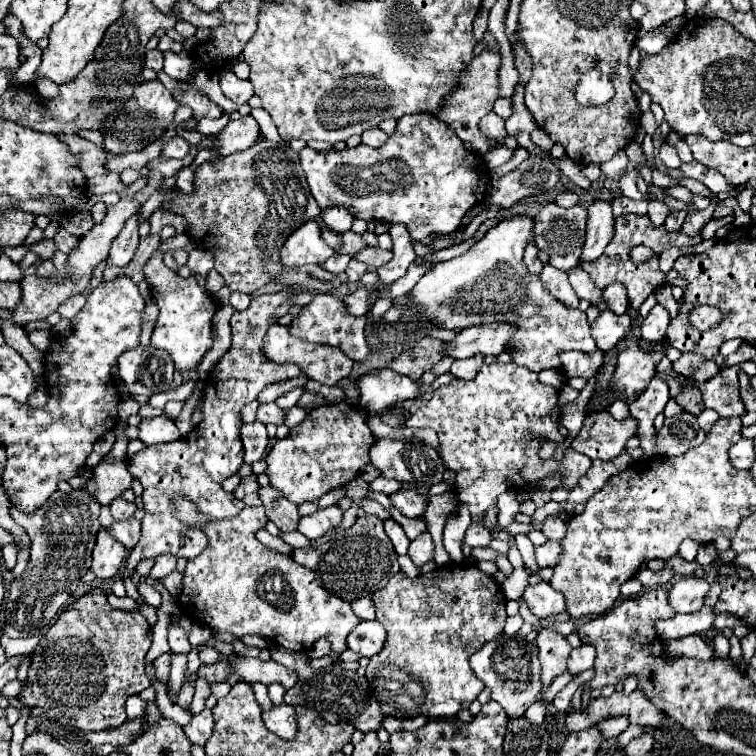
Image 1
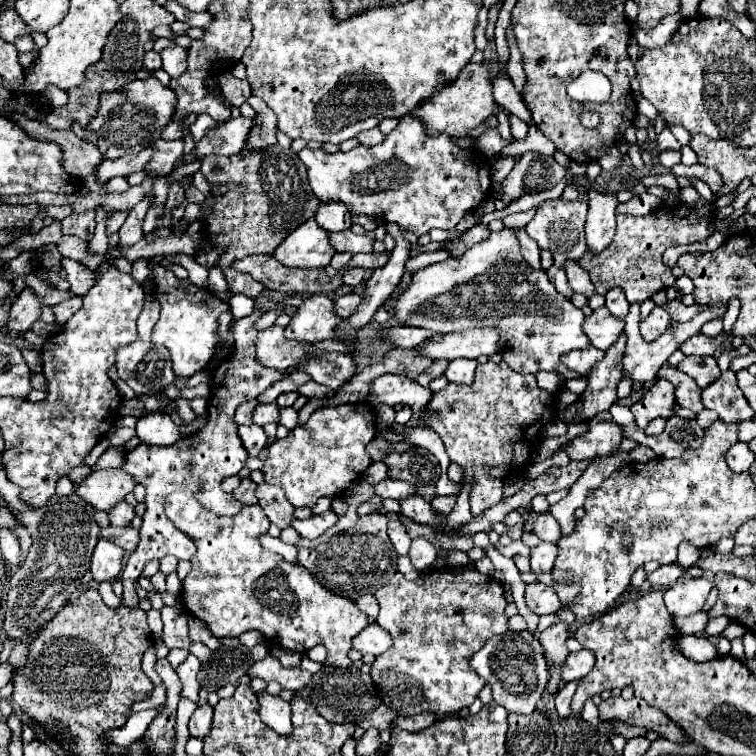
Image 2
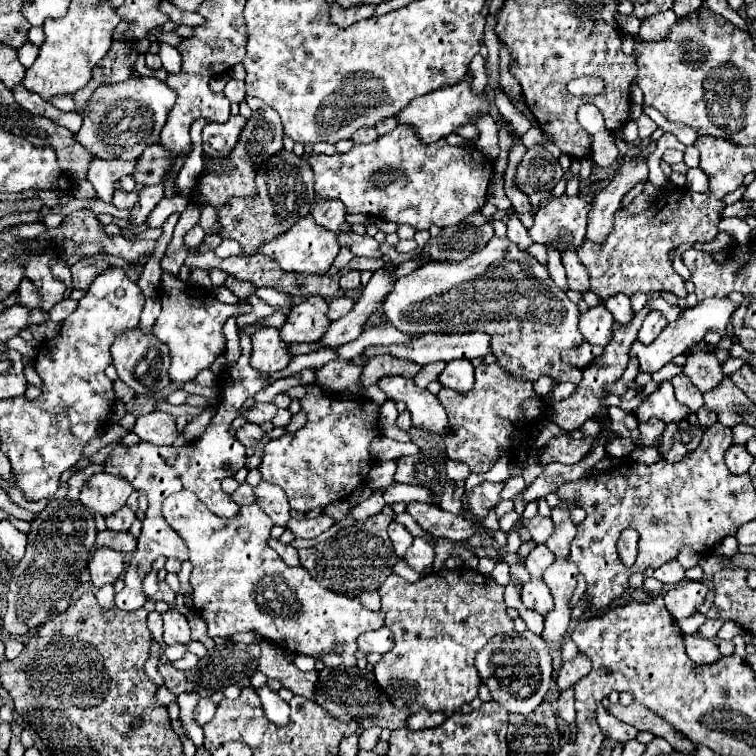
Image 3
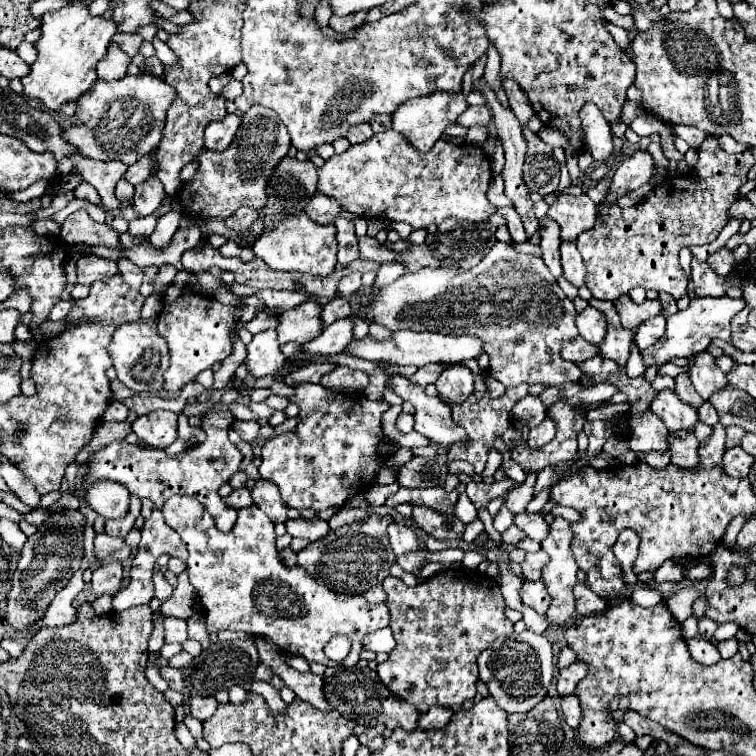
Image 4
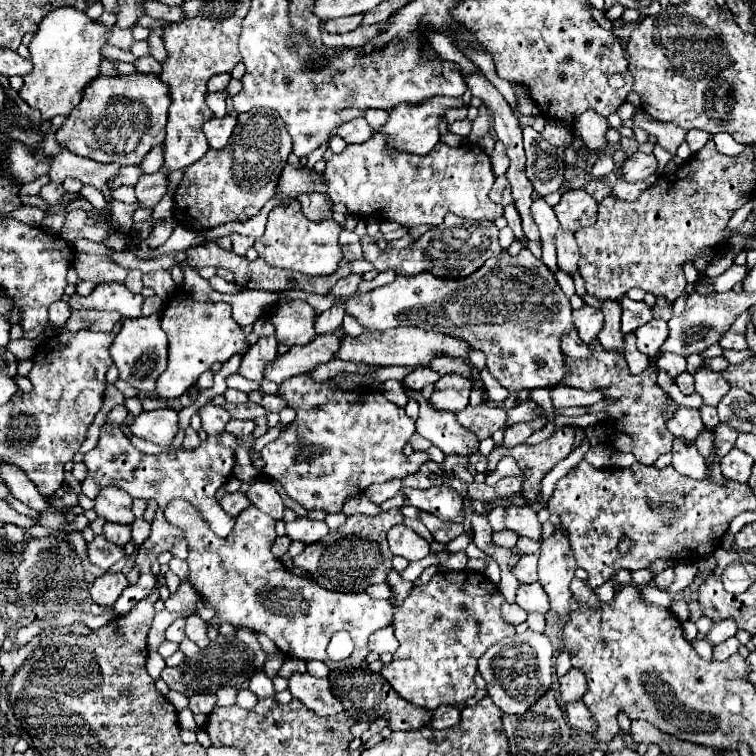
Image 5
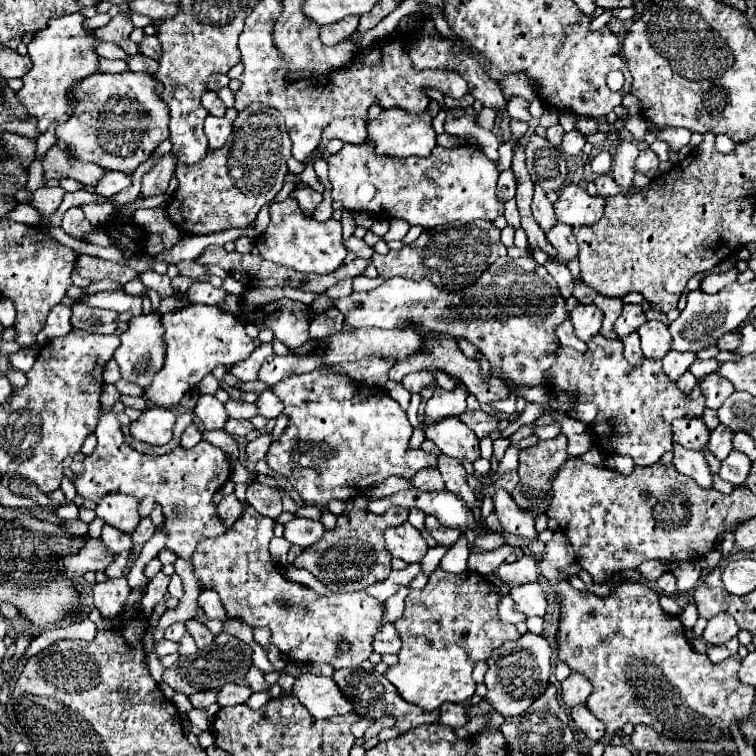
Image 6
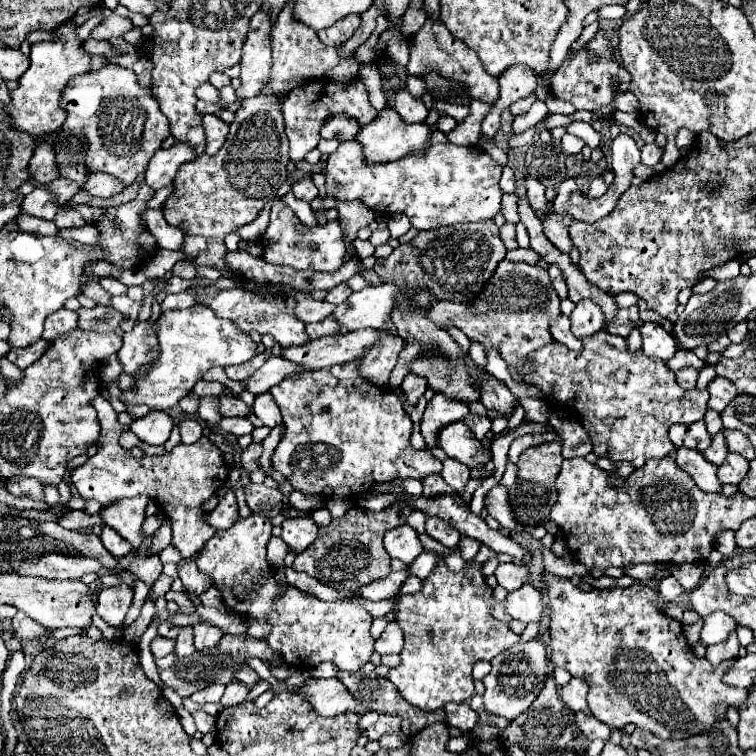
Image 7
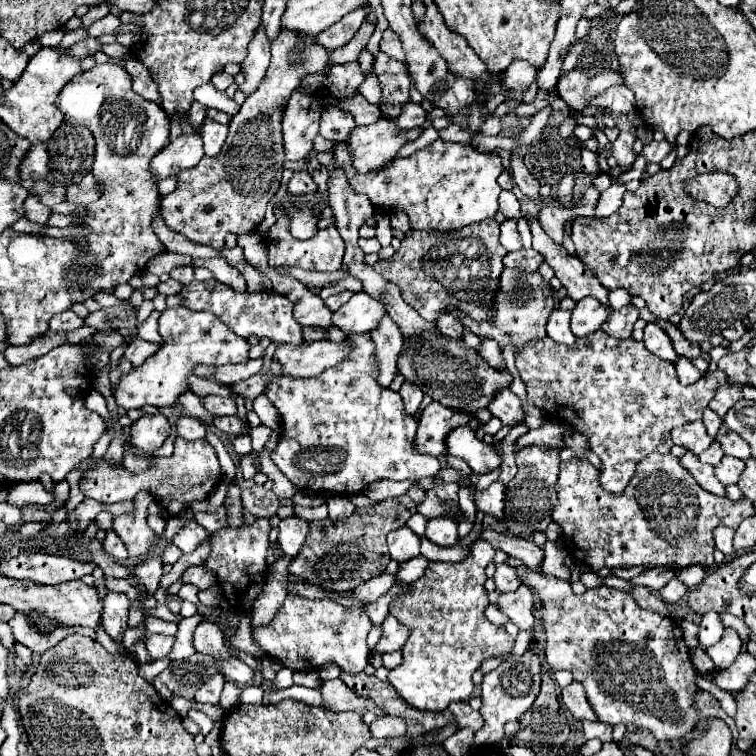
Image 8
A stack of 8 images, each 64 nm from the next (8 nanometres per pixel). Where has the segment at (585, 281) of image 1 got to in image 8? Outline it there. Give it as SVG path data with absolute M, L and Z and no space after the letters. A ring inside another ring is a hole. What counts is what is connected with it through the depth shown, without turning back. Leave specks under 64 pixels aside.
M544 204L538 212L538 222L544 228L544 232L558 244L562 244L562 236L564 236L564 224L570 216L576 216L576 212L572 212L572 208L562 208L556 204Z

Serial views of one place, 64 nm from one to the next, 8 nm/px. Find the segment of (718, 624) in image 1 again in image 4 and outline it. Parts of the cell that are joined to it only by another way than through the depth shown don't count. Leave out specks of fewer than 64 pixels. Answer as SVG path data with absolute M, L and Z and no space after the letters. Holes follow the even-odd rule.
M702 616L702 618L698 620L698 632L700 632L700 636L706 638L706 640L712 638L712 634L714 634L716 628L718 628L718 624L716 624L714 620L710 620L708 616Z

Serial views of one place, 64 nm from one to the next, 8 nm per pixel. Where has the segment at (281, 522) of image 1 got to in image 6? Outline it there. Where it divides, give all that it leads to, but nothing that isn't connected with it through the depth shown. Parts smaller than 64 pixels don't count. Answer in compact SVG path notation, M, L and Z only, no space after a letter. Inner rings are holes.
M252 482L248 484L248 504L262 516L268 516L272 520L276 520L280 514L282 514L282 498L280 498L280 492L272 486L266 486L266 484L258 484L258 482Z

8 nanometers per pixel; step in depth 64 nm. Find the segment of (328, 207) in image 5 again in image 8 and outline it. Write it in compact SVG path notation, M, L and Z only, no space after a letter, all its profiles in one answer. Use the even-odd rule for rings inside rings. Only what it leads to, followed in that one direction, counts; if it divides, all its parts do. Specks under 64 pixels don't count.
M294 172L288 180L288 192L290 194L312 194L316 192L316 184L308 172Z

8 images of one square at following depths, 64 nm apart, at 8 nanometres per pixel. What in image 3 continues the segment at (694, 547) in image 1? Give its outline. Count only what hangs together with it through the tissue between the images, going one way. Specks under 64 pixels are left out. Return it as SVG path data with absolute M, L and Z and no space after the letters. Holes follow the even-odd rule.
M682 548L677 556L677 560L685 570L697 565L699 559L700 555L693 550L690 550L690 548Z

